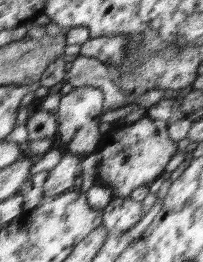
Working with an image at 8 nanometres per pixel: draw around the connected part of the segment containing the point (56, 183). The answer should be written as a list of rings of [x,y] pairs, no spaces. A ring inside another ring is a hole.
[[[63,153],[62,160],[49,172],[48,178],[42,187],[44,198],[60,196],[75,185],[77,177],[81,174],[81,162],[84,160],[80,154]]]

